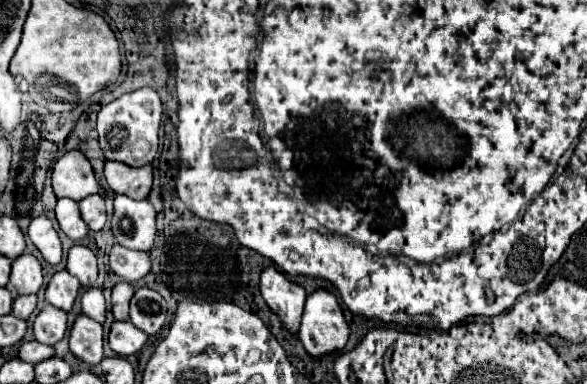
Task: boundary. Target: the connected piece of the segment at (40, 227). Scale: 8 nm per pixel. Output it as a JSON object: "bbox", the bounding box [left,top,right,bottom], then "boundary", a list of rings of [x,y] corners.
{"bbox":[28,216,62,266],"boundary":[[[38,216],[30,222],[28,236],[32,244],[42,252],[44,260],[50,262],[52,266],[60,264],[62,260],[62,244],[58,238],[58,232],[54,230],[54,224],[46,216]]]}

